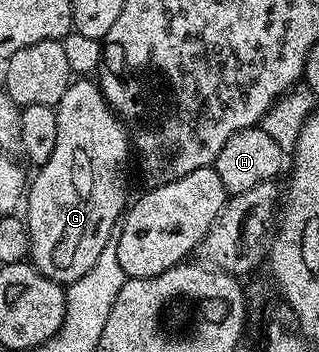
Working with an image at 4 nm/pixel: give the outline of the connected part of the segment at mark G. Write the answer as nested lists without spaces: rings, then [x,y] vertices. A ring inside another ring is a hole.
[[[73,80],[66,95],[54,106],[58,119],[58,139],[54,142],[54,152],[44,165],[35,170],[36,178],[31,178],[26,189],[26,220],[30,235],[30,264],[51,281],[58,281],[67,287],[77,281],[94,263],[98,255],[109,248],[118,222],[129,204],[128,181],[124,178],[124,164],[130,161],[130,133],[123,121],[117,117],[108,100],[102,95],[95,80]]]

